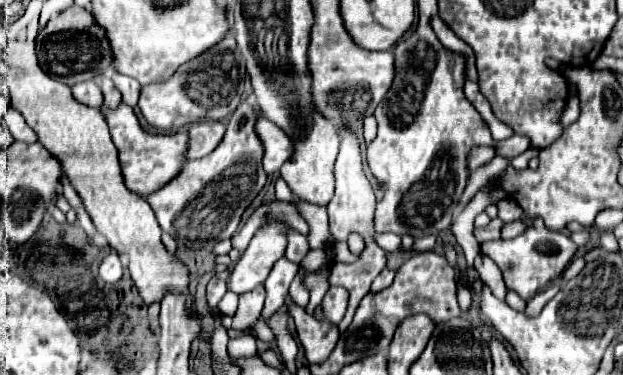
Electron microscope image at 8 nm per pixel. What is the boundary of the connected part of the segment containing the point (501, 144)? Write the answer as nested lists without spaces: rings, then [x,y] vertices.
[[[514,135],[514,137],[508,137],[504,141],[494,141],[492,145],[496,147],[498,155],[502,155],[502,157],[506,157],[510,161],[516,155],[524,153],[530,147],[530,141],[526,137],[522,137],[522,135]]]

